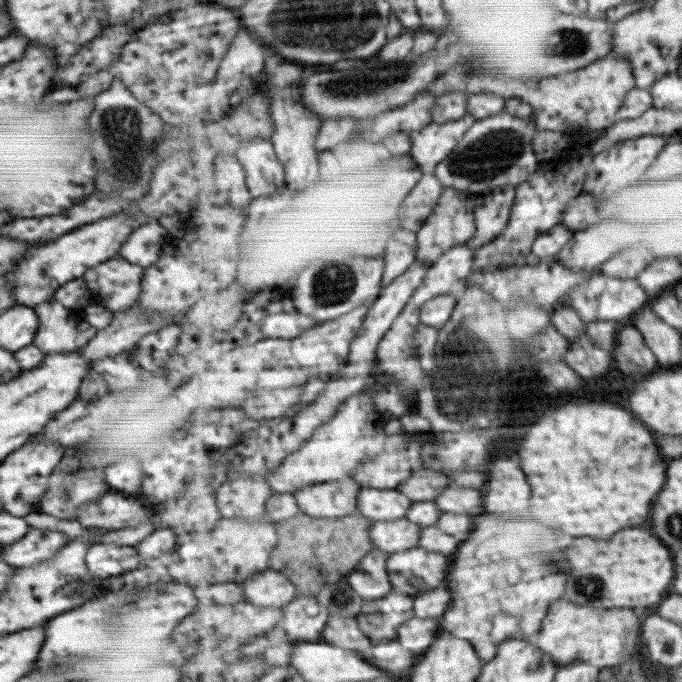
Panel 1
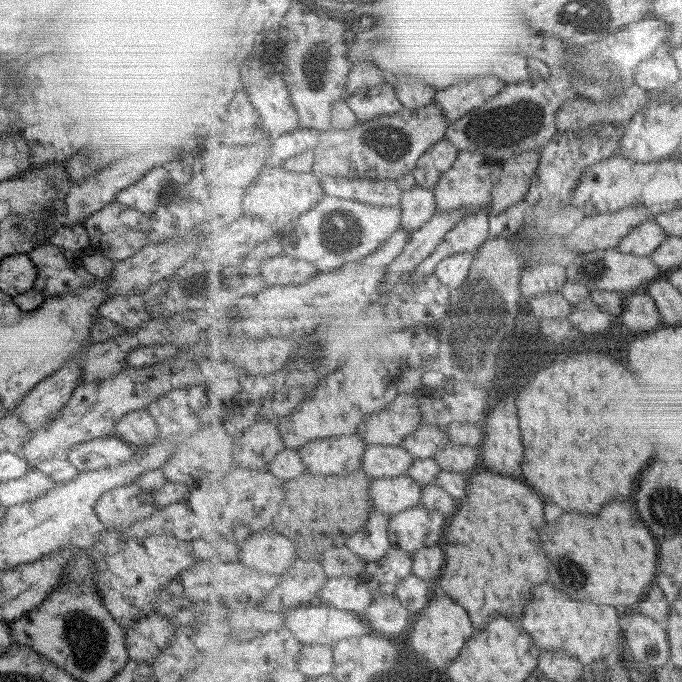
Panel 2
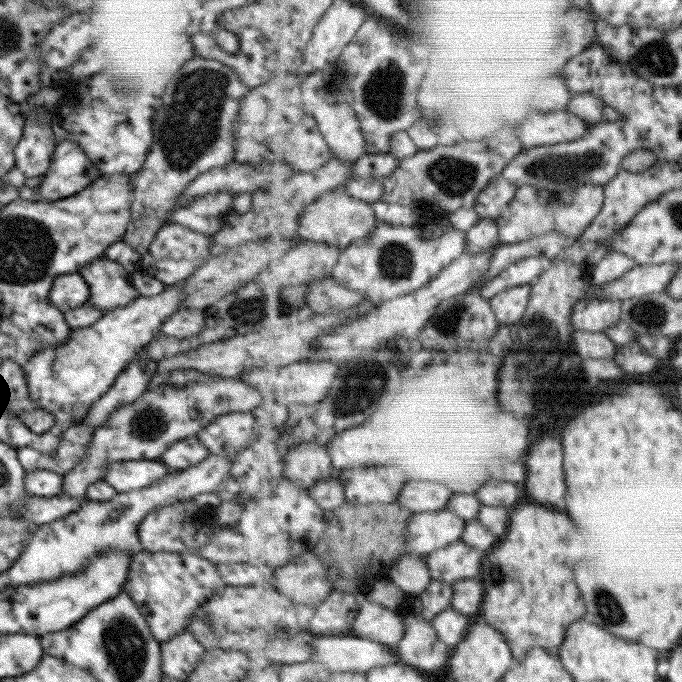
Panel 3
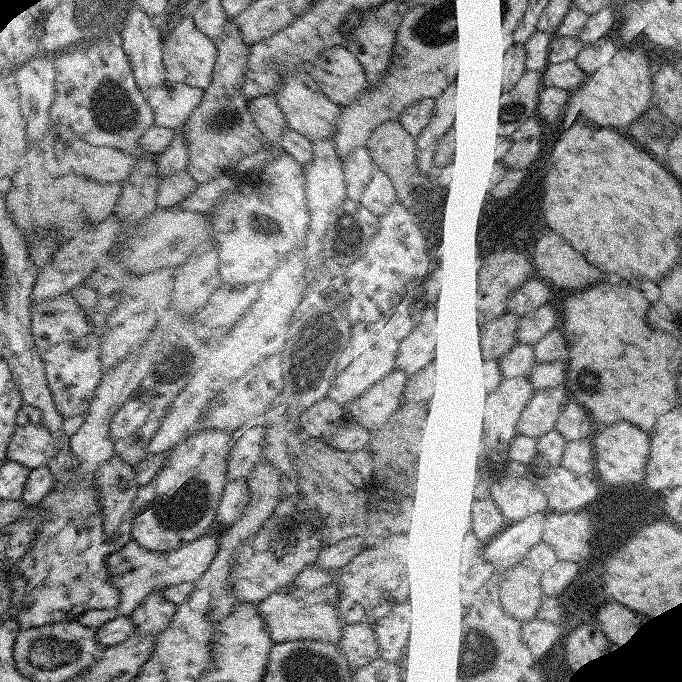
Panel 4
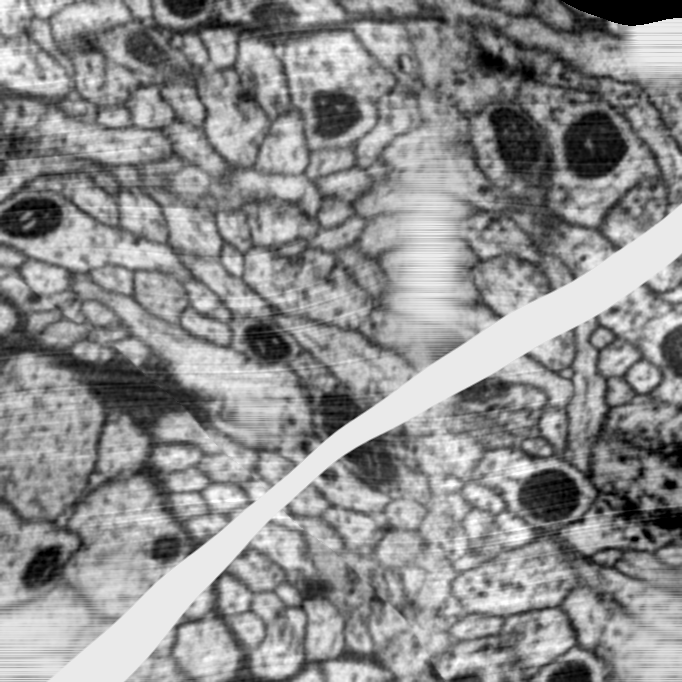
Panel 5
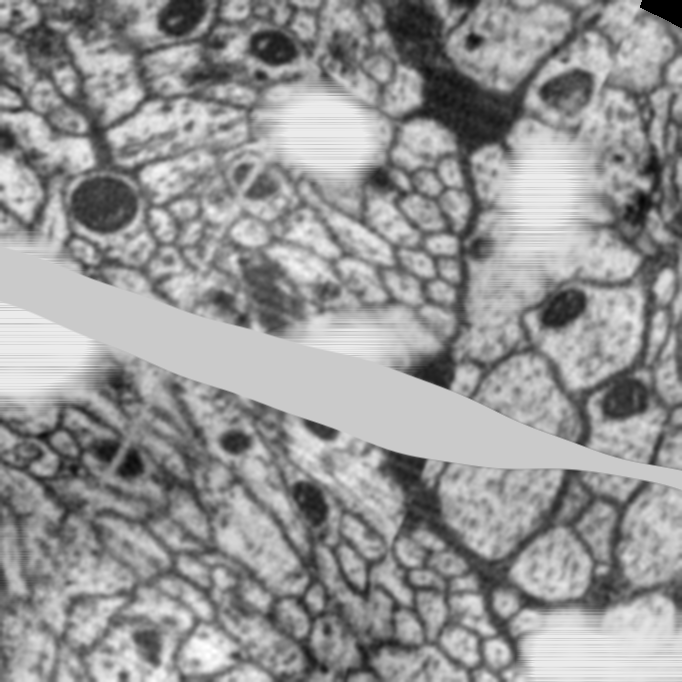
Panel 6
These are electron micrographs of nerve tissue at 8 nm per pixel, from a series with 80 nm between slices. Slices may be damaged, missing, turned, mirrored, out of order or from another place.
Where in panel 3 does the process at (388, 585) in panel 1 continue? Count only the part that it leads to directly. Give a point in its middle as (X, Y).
(412, 574)

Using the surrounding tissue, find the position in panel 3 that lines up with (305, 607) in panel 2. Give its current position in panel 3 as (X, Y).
(348, 638)

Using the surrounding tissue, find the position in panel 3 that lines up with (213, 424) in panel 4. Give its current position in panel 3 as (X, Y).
(240, 382)

